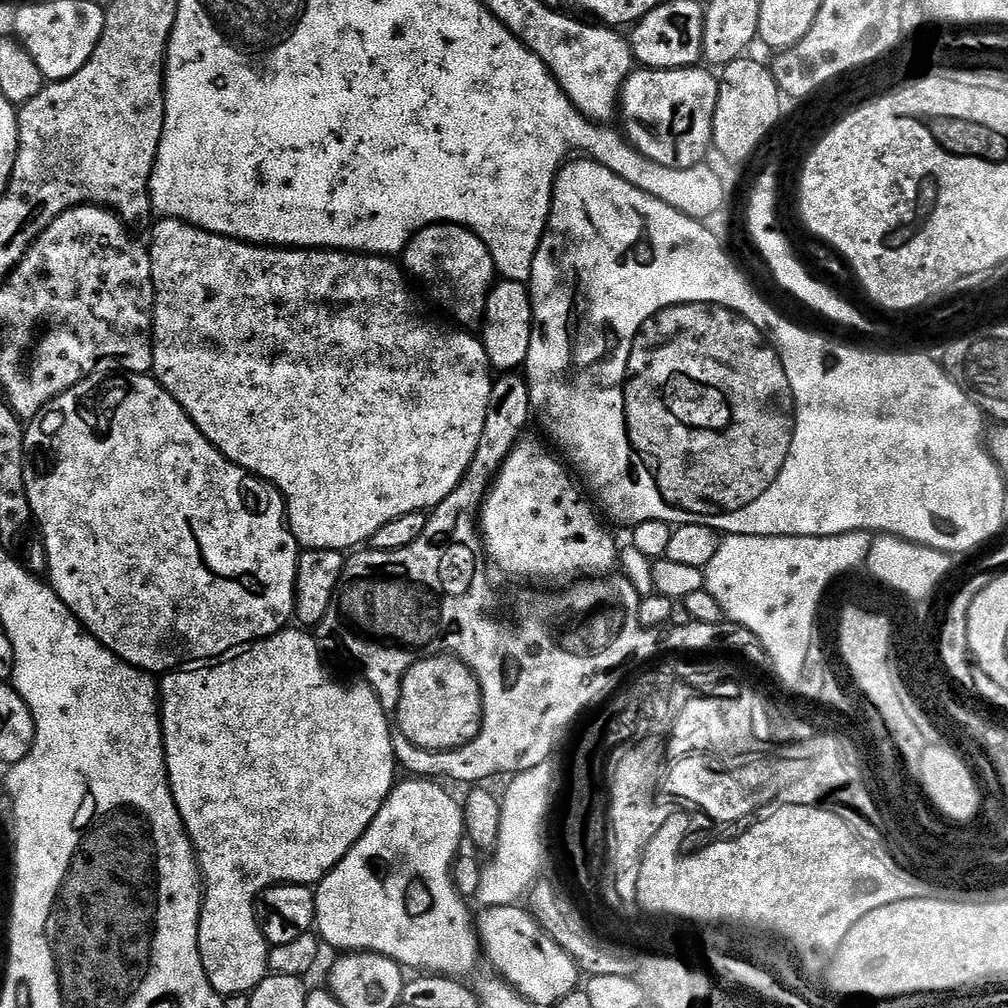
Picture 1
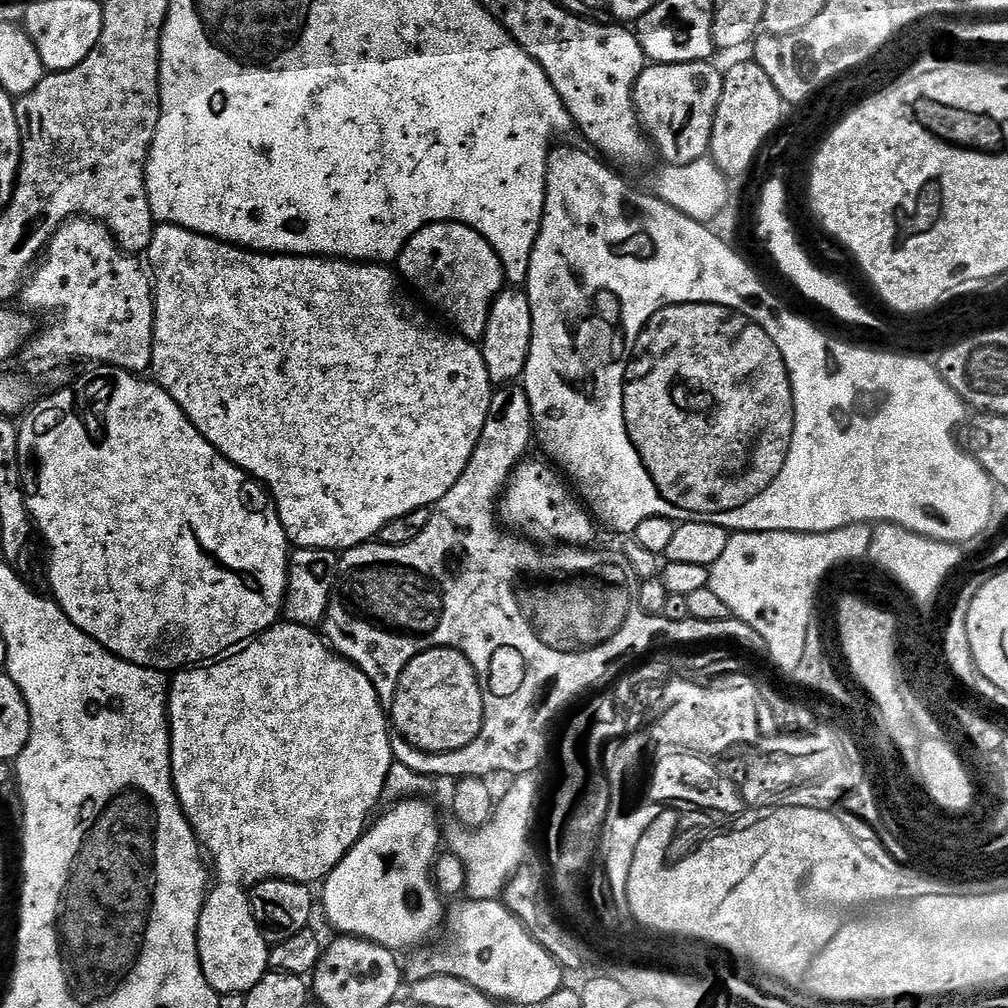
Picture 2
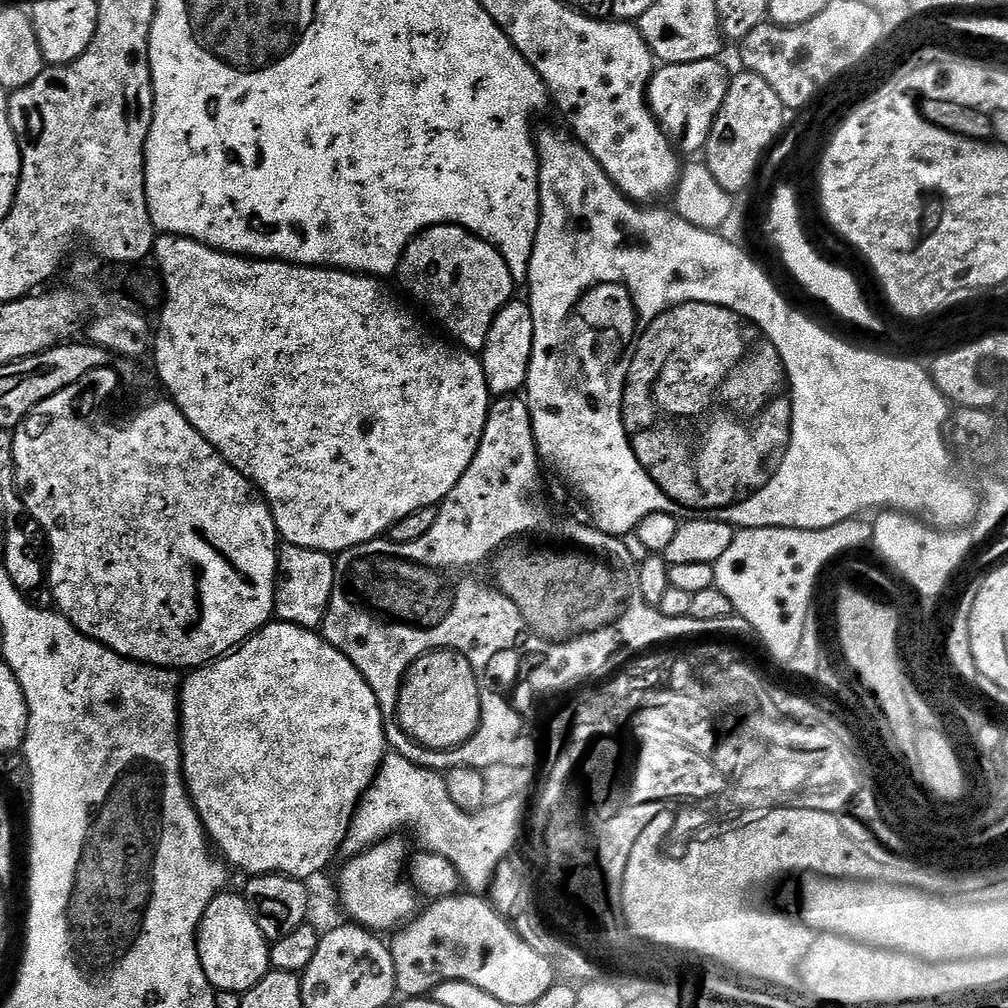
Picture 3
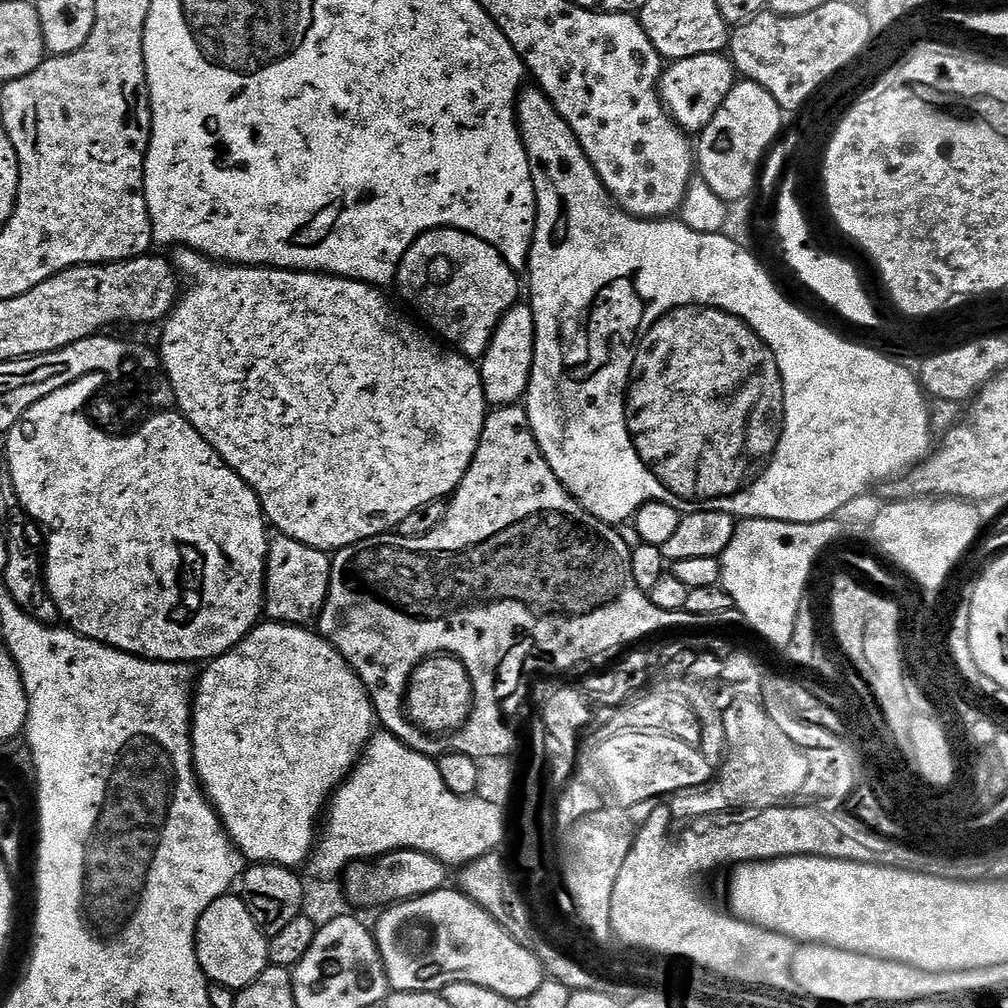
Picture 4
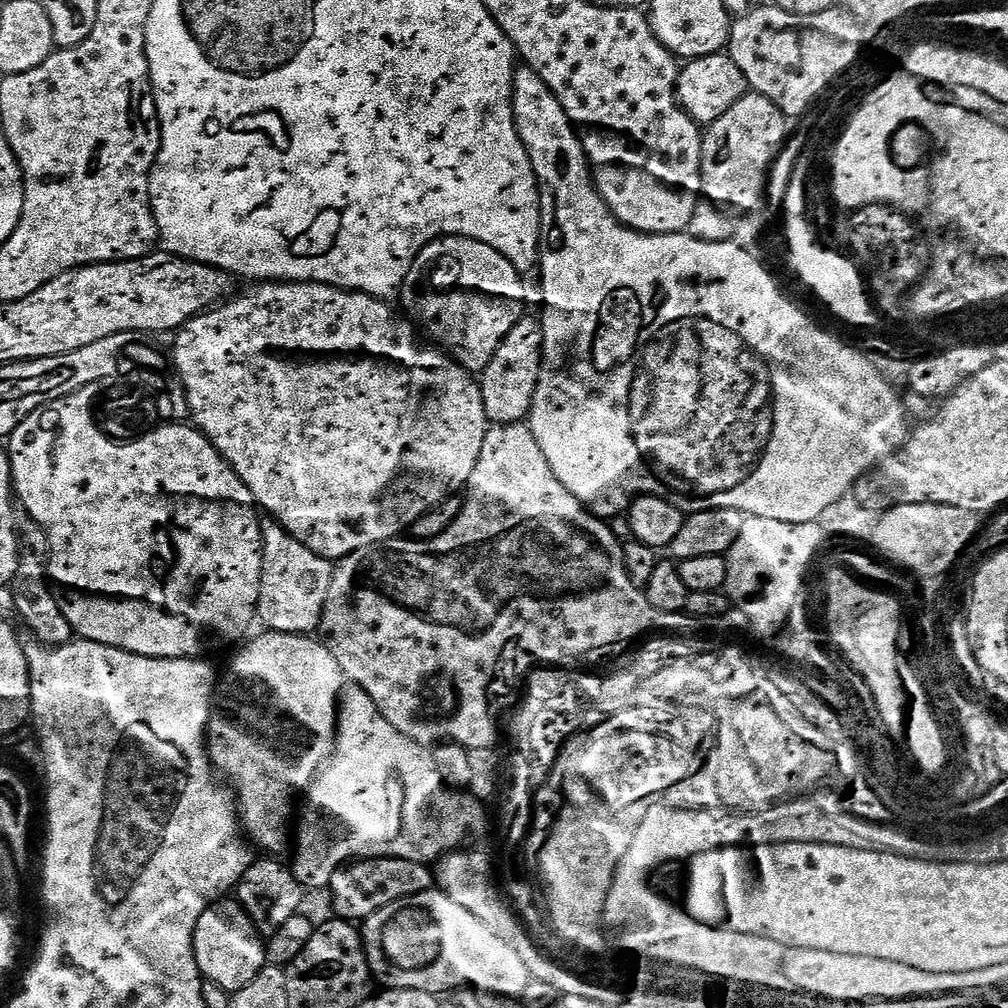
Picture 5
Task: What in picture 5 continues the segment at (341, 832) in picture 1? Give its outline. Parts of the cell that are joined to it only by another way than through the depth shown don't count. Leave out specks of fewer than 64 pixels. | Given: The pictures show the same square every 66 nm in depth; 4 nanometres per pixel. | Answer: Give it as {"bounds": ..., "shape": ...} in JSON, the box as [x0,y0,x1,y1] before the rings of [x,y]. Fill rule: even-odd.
{"bounds":[194,630,346,994],"shape":[[[271,630],[261,633],[243,645],[245,648],[229,662],[228,673],[223,673],[219,681],[218,707],[208,722],[206,747],[213,765],[233,780],[241,823],[249,839],[270,851],[267,853],[278,854],[288,842],[296,796],[311,787],[336,752],[338,709],[346,683],[340,669],[341,657],[323,639]],[[217,902],[208,908],[202,914],[202,918],[198,918],[198,926],[194,930],[194,954],[196,961],[200,967],[200,974],[204,977],[209,985],[217,984],[225,994],[231,994],[242,990],[242,986],[246,986],[250,982],[254,982],[254,978],[266,966],[266,940],[263,935],[257,934],[256,925],[251,922],[243,922],[240,924],[240,916],[242,920],[242,909],[239,903]]]}

